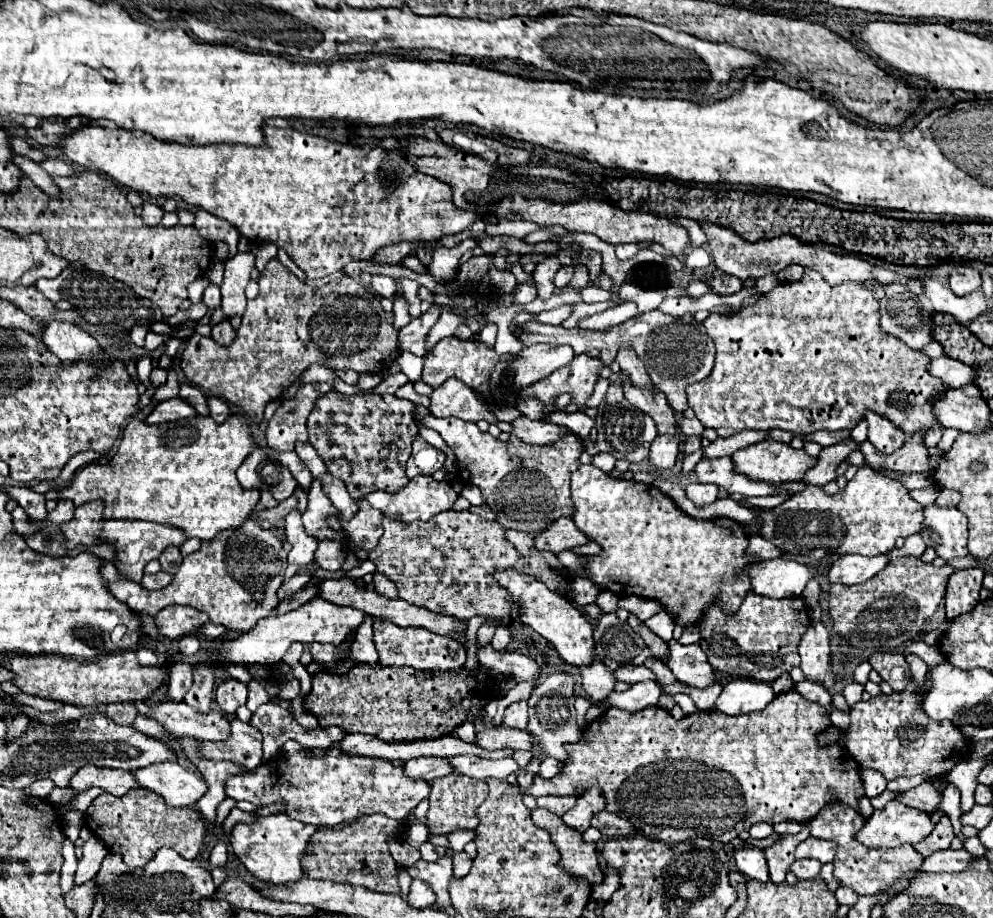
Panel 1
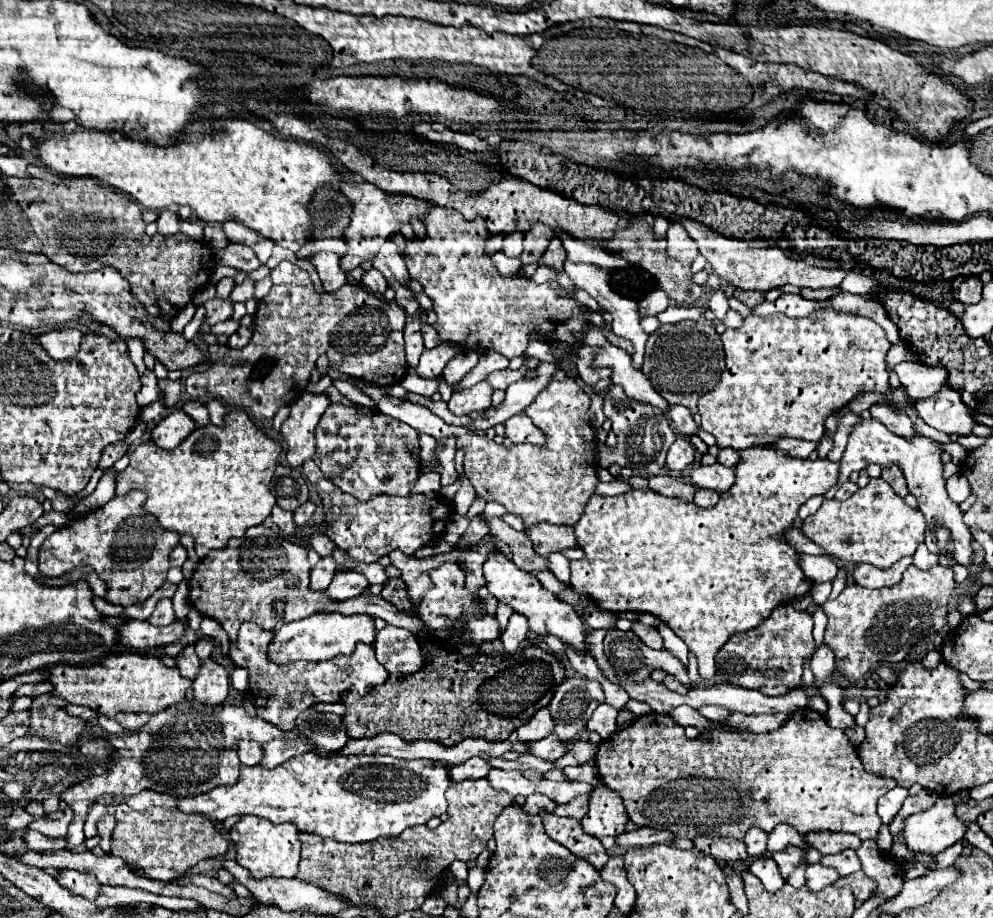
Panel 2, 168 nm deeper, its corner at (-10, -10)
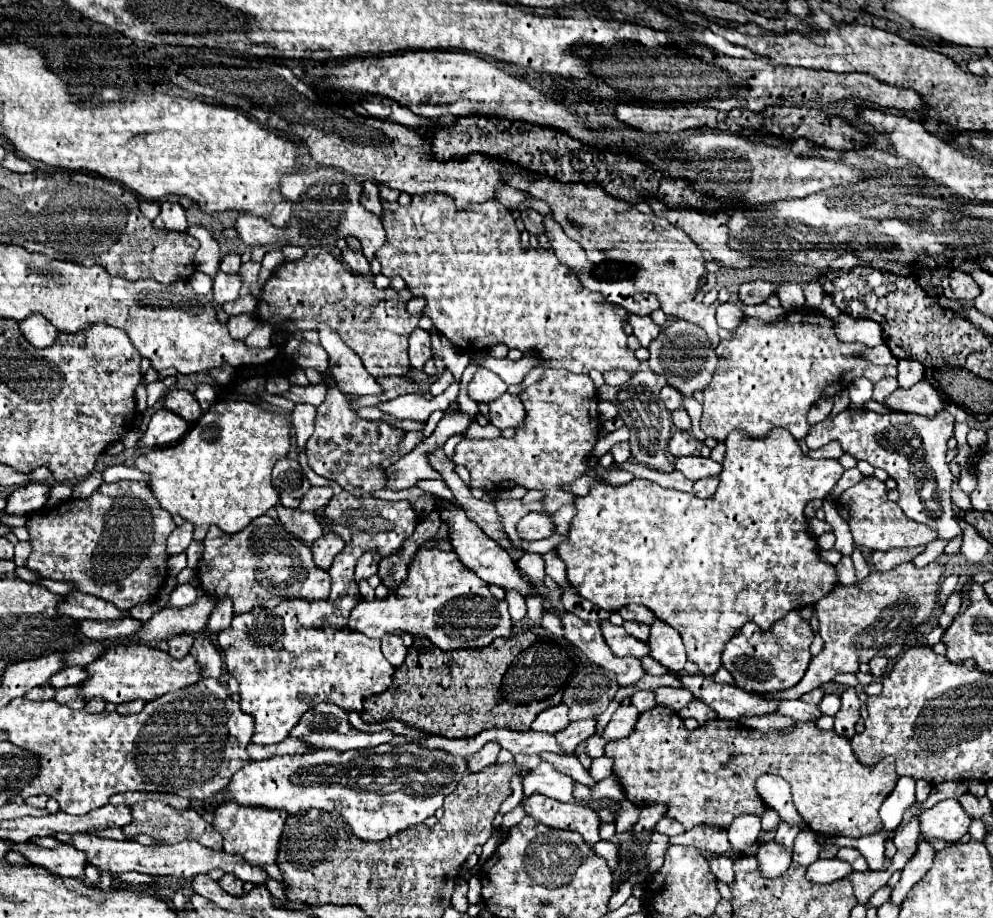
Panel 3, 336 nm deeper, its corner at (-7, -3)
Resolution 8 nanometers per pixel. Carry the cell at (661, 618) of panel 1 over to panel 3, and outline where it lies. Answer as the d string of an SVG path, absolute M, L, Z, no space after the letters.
M654 621L650 627L650 657L664 665L670 673L680 673L686 665L686 651L680 633L664 621Z

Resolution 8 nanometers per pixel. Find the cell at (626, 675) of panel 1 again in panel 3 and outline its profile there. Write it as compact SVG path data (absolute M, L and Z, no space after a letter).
M684 675L680 677L684 687L694 693L696 699L710 705L720 719L738 721L744 713L774 713L778 709L778 699L768 699L758 693L748 693L734 685L722 685L704 675Z

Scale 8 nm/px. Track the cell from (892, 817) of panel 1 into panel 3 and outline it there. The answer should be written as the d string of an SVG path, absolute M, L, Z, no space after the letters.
M944 799L920 815L920 833L926 839L944 839L948 843L960 841L972 823L972 817L956 799Z

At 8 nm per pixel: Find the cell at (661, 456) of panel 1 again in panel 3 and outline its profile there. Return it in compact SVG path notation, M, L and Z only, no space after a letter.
M674 431L674 435L670 437L668 451L670 451L670 455L674 455L674 457L694 455L696 449L698 449L698 441L692 437L690 431Z

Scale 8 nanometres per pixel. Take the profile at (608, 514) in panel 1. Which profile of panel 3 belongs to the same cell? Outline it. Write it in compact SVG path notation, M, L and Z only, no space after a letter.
M772 429L764 439L756 439L756 437L750 437L748 433L736 431L736 433L730 433L726 437L724 445L726 445L726 457L722 461L720 485L718 485L718 489L716 489L716 493L712 497L698 499L692 493L664 489L664 487L660 487L660 485L656 485L656 483L652 483L648 479L632 479L630 483L624 483L624 485L610 485L610 483L604 483L604 481L596 481L590 487L590 493L586 497L578 497L576 499L578 501L578 513L572 519L568 541L560 543L554 549L556 555L566 565L566 577L568 577L570 585L584 599L588 599L590 603L598 605L604 611L620 611L628 603L640 603L640 605L648 607L660 621L666 621L668 625L672 625L682 635L688 659L694 661L700 667L700 673L706 675L706 677L714 675L722 667L722 659L720 657L722 657L724 645L742 629L744 623L754 621L764 631L768 631L786 613L790 613L794 609L802 609L802 607L808 607L808 605L814 605L822 597L830 595L836 589L836 585L838 585L836 567L830 565L830 563L824 563L820 559L820 547L818 547L816 537L808 529L808 519L804 515L804 507L812 499L826 499L828 497L832 487L838 483L838 479L844 473L842 465L836 459L810 459L810 457L806 457L800 451L796 439L786 429Z

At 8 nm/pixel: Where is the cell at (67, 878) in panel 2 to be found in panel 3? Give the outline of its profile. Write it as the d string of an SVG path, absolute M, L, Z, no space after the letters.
M14 843L12 851L24 855L28 863L40 865L60 877L84 879L84 867L88 865L84 853L80 853L72 845L58 845L54 849L46 849L34 843Z

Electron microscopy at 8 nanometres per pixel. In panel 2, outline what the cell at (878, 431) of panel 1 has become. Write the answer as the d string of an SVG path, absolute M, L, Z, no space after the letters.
M873 404L869 408L869 412L871 412L871 418L885 424L897 436L903 436L905 440L913 440L917 436L915 424L911 422L911 418L905 412L899 412L895 408L891 408L889 404Z

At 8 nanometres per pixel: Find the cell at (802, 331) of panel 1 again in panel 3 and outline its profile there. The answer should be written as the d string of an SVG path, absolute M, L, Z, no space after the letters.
M812 309L792 311L776 323L762 323L758 319L746 317L734 329L734 337L730 341L720 341L720 345L716 347L720 359L710 385L704 389L704 415L700 423L702 431L708 437L724 441L730 431L746 431L752 437L764 437L766 433L770 433L772 427L784 427L796 439L804 439L810 429L806 413L818 397L832 397L840 393L854 381L854 377L866 377L872 383L876 383L881 378L890 376L891 370L892 377L897 377L898 371L894 366L889 368L874 365L870 361L856 357L854 353L860 349L864 349L862 343L848 345L836 341L832 321Z

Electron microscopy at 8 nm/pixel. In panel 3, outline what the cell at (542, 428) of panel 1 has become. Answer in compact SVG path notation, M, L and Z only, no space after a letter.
M504 393L496 401L488 403L490 407L490 423L496 425L498 429L506 427L518 427L520 421L524 421L524 405L518 395Z

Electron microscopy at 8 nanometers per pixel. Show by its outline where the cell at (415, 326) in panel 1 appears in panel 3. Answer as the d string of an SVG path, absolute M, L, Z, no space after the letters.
M426 193L426 195L416 195L412 197L412 203L408 207L398 207L394 211L390 209L382 209L382 215L380 215L380 221L386 229L386 241L384 245L376 251L376 259L382 263L382 273L386 277L402 277L406 281L406 287L412 289L412 293L416 297L424 297L426 299L426 307L424 307L424 315L428 315L434 325L436 325L436 331L442 333L454 347L458 347L460 351L466 351L466 353L476 353L476 351L486 351L490 347L494 347L496 343L506 343L510 349L518 349L522 351L524 355L538 355L538 363L544 361L546 367L556 367L556 369L568 369L572 373L588 373L592 369L598 369L598 371L608 371L608 369L626 369L630 373L634 373L638 367L640 367L640 361L634 357L634 353L628 349L626 345L626 333L624 333L624 325L628 323L628 311L620 309L620 307L614 307L610 305L602 293L596 293L596 291L590 291L586 287L582 287L582 283L578 281L578 277L574 275L574 271L562 263L550 245L528 245L524 247L520 243L520 231L516 229L514 225L514 219L510 215L510 211L500 205L498 201L490 199L488 203L484 205L472 205L472 207L466 207L466 209L458 209L454 205L454 199L444 195L444 193Z

